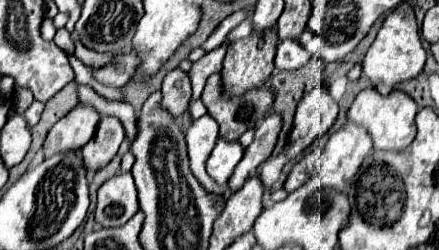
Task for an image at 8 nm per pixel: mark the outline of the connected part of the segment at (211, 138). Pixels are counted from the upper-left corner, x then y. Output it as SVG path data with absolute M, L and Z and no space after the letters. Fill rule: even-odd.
M203 115L201 119L197 119L185 133L187 139L187 151L189 151L189 161L191 161L191 171L197 175L199 183L215 195L222 195L225 188L217 185L205 171L205 161L209 159L215 143L217 143L217 135L219 135L219 127L213 119L209 119L209 115Z

